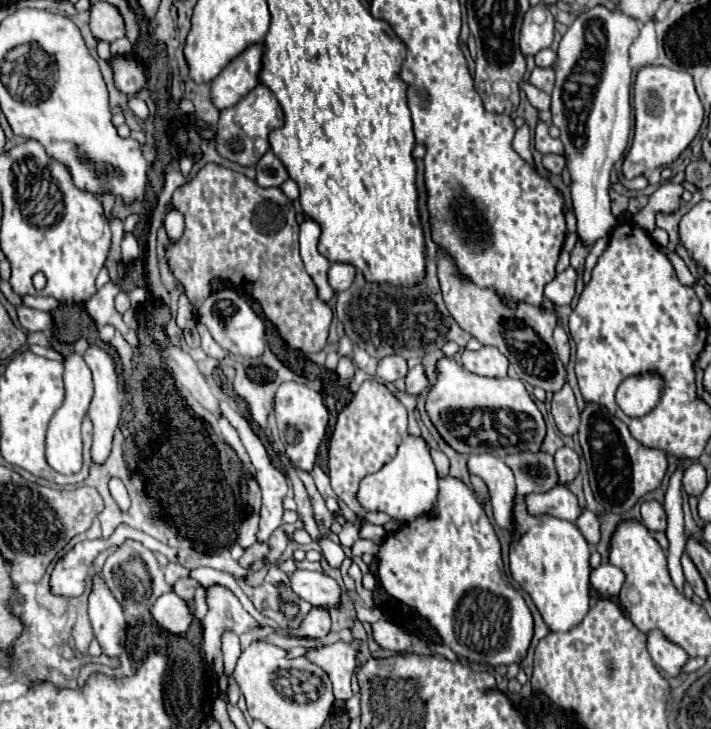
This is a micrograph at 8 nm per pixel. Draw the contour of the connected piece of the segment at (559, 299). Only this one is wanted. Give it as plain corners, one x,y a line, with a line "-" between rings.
568,267
566,271
558,273
546,287
544,287
544,297
550,299
554,305
570,305
574,297
574,287
576,287
578,273
574,267

